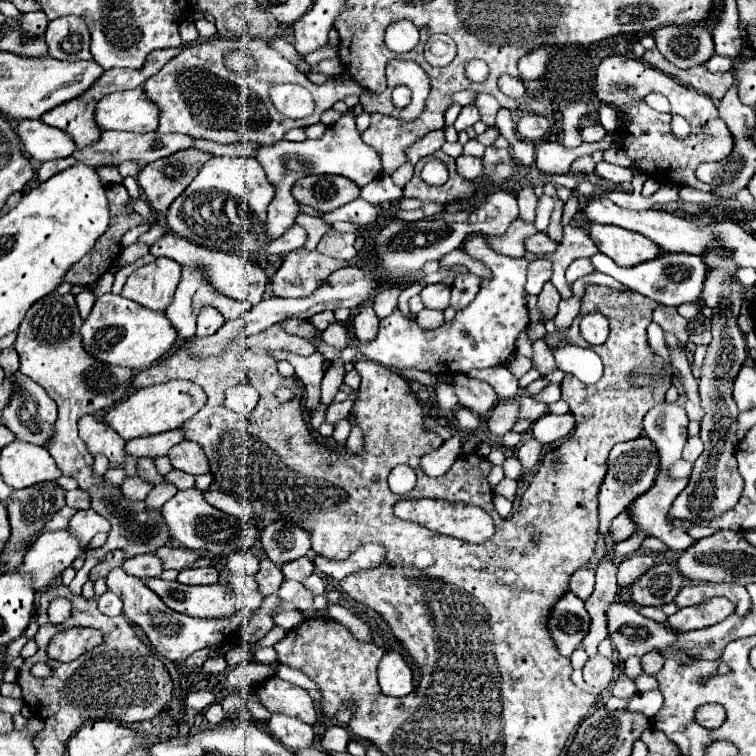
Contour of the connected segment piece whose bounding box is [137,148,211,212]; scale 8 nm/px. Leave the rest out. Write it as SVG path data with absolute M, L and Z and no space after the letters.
M187 148L175 152L173 156L165 156L147 164L139 172L137 182L147 196L151 208L155 212L165 212L169 204L189 186L189 182L197 176L199 168L209 158L211 154L205 154L197 148Z

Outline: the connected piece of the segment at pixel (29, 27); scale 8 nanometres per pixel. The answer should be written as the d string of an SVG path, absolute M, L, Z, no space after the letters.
M37 10L37 12L23 14L21 28L25 28L25 32L33 32L33 36L41 36L45 32L45 28L47 28L47 16L45 16L45 12Z

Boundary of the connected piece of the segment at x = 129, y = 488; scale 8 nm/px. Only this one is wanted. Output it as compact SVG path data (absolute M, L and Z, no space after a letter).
M125 478L123 486L121 486L121 494L127 500L145 500L147 494L151 492L151 484L145 484L141 478Z

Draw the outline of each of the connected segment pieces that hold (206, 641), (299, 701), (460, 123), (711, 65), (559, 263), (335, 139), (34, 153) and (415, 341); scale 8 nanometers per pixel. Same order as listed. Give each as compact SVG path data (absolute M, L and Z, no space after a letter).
M117 568L113 572L109 572L107 576L107 586L114 591L121 600L123 600L123 614L127 620L133 620L147 636L151 648L155 652L159 652L163 658L171 660L171 662L183 662L187 660L193 652L207 648L207 646L219 646L225 640L231 640L237 636L237 632L245 626L245 622L257 612L257 610L239 610L233 616L227 618L193 618L181 612L173 612L171 608L167 608L159 596L155 592L151 592L141 578L129 576L127 572L123 572L123 568Z
M279 676L267 678L259 684L257 696L269 712L281 712L295 716L307 724L317 722L317 712L313 714L313 700L305 688L299 688Z
M475 104L465 106L465 108L461 110L461 114L459 114L459 118L455 120L455 130L461 132L461 130L465 130L467 126L473 126L477 120L479 120L479 112L477 112Z
M713 54L705 62L707 70L711 70L711 72L727 72L729 70L729 64L731 64L731 58L725 58L725 56L719 56L719 54Z
M565 226L563 230L563 240L561 240L561 248L553 254L539 255L538 257L551 260L553 262L553 276L551 282L553 286L559 290L561 298L571 298L571 286L565 280L565 268L577 258L577 256L593 256L597 250L595 242L589 238L587 232L573 228L573 226Z
M349 108L347 112L341 114L341 118L327 128L327 132L323 134L323 138L319 140L303 140L303 142L289 142L289 140L279 140L275 144L259 144L253 142L255 146L255 160L259 160L259 164L263 166L267 180L273 184L275 188L275 202L277 208L273 204L273 208L269 206L267 212L267 224L269 224L269 236L279 238L281 234L285 234L293 224L295 218L301 214L299 206L293 206L293 196L291 196L291 188L299 178L305 178L309 174L341 174L349 180L353 180L357 186L365 186L371 180L375 180L377 176L381 176L381 160L377 156L377 152L373 148L369 148L357 128L355 128L355 112Z
M21 120L17 124L17 134L23 142L25 152L33 160L57 160L71 156L77 150L67 132L47 126L41 120Z
M481 234L469 236L463 242L461 250L467 252L473 260L479 260L481 264L485 264L493 272L493 276L481 280L477 298L467 308L457 312L451 326L443 324L435 330L421 330L415 322L415 316L409 320L401 312L395 312L379 322L379 332L371 342L367 344L357 342L355 346L346 347L340 352L327 346L323 340L317 342L317 338L321 336L321 332L317 330L315 336L309 338L309 342L315 346L315 352L321 352L325 360L341 358L344 362L351 362L359 352L371 358L373 362L379 362L393 370L417 368L431 374L449 374L449 372L467 374L469 370L505 364L507 358L515 352L517 336L529 326L529 314L527 314L529 294L525 292L527 262L523 258L511 258L495 252L487 244L487 236L481 236Z

